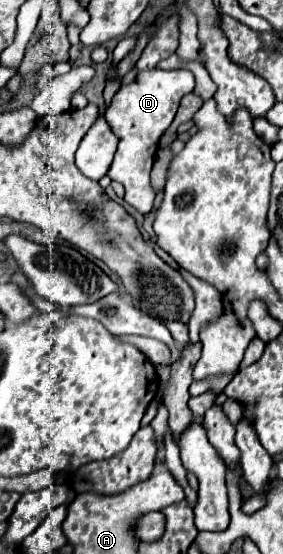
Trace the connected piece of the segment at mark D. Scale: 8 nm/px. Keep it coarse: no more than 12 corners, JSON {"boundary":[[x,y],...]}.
{"boundary":[[190,70],[138,72],[104,118],[118,136],[108,176],[148,214],[158,140]]}

